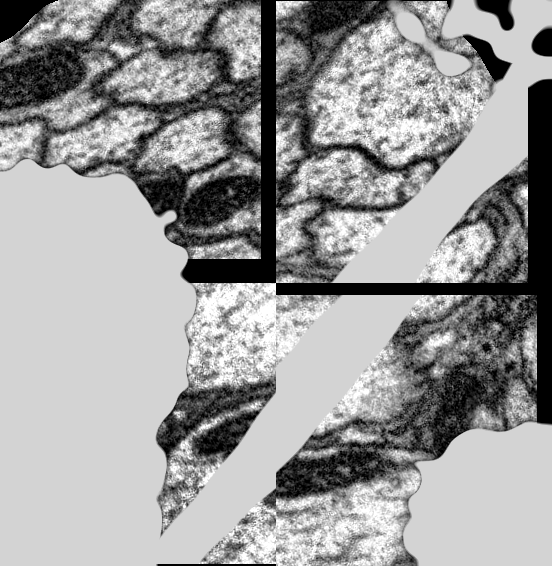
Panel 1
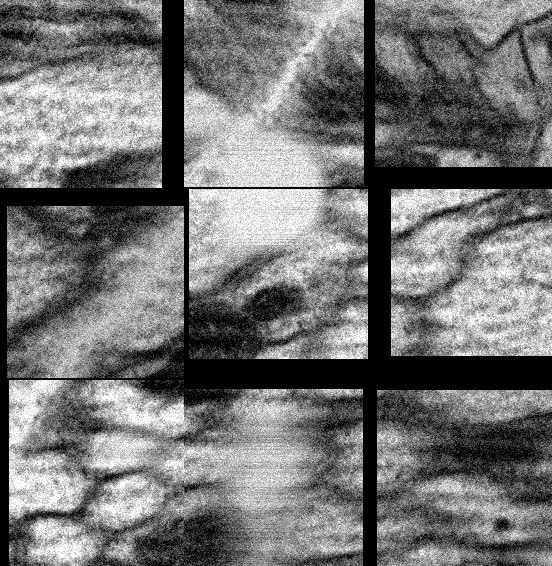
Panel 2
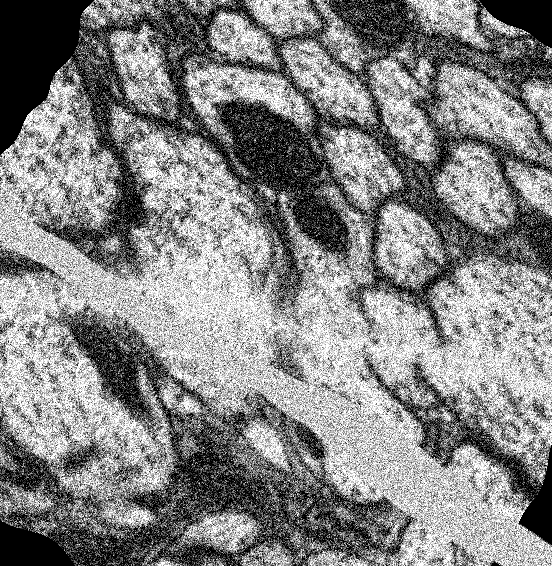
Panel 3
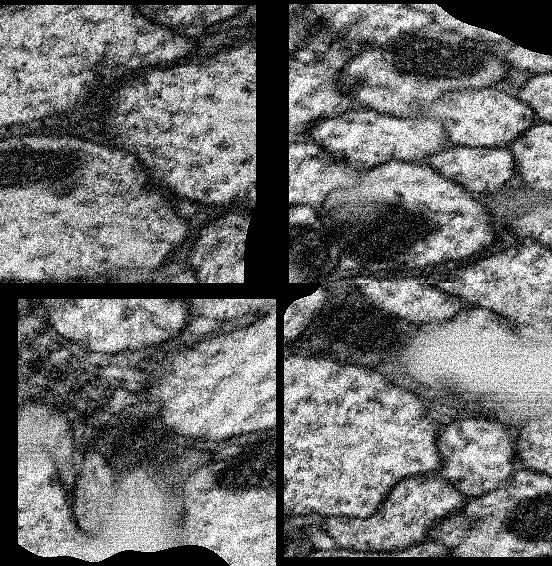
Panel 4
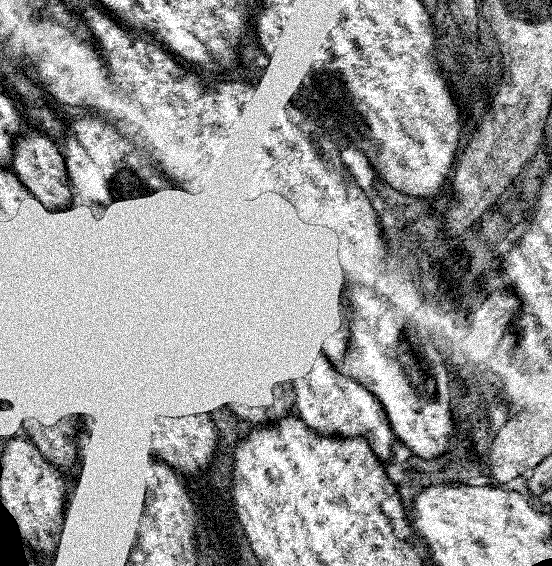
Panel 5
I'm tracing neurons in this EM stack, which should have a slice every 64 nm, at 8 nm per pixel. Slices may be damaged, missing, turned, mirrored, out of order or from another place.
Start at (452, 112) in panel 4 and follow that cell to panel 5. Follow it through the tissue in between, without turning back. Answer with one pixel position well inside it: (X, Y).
(0, 198)

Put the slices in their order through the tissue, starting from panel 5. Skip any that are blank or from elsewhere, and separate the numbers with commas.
5, 2, 3, 1, 4

